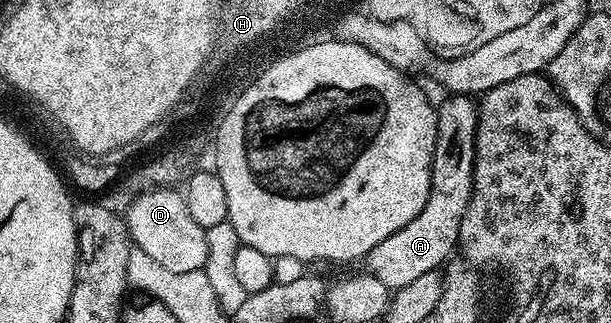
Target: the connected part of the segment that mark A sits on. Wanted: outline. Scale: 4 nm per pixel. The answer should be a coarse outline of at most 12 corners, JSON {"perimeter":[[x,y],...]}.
{"perimeter":[[447,94],[428,201],[364,260],[391,289],[438,271],[472,197],[478,103]]}

